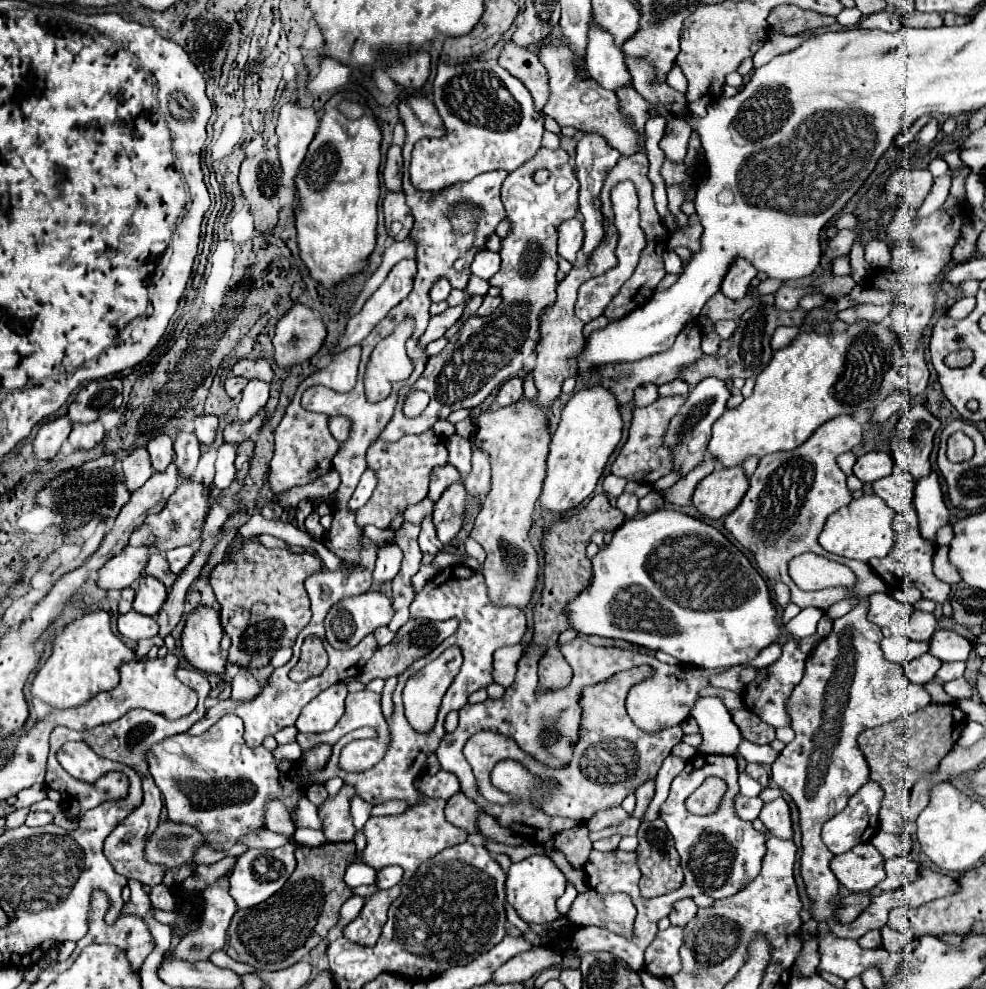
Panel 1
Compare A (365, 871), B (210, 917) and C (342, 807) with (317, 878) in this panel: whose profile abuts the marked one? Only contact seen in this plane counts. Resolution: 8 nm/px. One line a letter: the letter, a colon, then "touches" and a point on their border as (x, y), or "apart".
A: touches (344, 874)
B: touches (229, 927)
C: touches (340, 841)

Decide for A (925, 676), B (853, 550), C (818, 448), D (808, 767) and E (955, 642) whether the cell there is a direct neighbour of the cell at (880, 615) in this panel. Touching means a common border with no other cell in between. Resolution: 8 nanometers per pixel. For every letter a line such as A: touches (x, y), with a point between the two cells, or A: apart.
A: apart
B: apart
C: touches (879, 591)
D: touches (868, 611)
E: apart

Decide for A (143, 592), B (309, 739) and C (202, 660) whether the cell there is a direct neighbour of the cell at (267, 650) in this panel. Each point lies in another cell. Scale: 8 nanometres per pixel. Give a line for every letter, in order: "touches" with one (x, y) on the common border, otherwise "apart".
A: apart
B: apart
C: touches (219, 618)

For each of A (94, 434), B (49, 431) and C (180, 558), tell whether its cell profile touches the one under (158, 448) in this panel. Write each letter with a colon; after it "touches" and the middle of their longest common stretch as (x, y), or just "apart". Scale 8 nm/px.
A: apart
B: apart
C: apart

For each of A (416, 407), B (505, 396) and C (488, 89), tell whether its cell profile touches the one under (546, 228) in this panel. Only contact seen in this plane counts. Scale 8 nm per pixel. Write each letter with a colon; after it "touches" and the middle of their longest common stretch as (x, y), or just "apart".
A: touches (423, 410)
B: touches (508, 379)
C: touches (526, 160)

